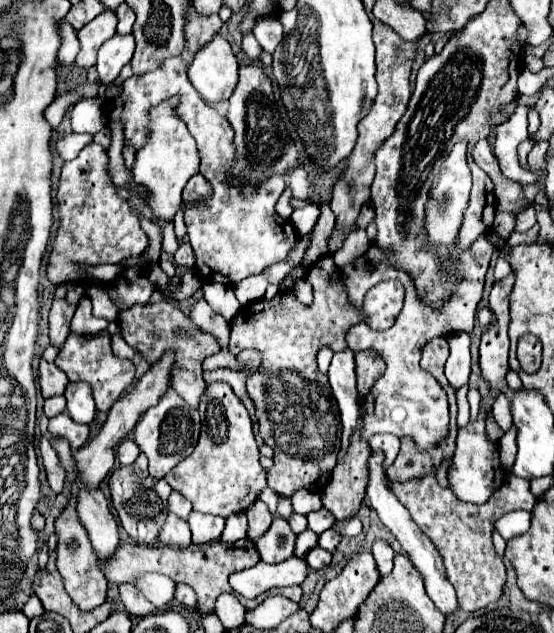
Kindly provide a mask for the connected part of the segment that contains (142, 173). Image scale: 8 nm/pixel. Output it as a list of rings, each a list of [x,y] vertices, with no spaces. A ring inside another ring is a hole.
[[[171,97],[169,101],[161,103],[151,111],[151,139],[141,151],[137,151],[133,167],[133,179],[137,181],[137,185],[145,189],[147,207],[151,209],[153,217],[163,223],[173,221],[181,205],[181,191],[199,169],[199,155],[195,149],[195,141],[189,135],[183,121],[173,113],[175,105],[177,99]]]

